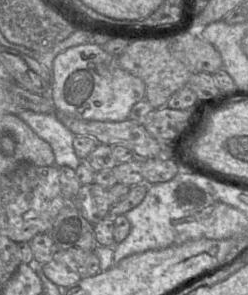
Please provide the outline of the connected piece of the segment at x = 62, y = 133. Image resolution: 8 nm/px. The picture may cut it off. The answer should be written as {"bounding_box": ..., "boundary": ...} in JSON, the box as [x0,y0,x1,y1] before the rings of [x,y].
{"bounding_box":[18,110,82,170],"boundary":[[[24,110],[18,114],[18,117],[51,146],[55,156],[55,166],[67,166],[73,170],[78,168],[82,160],[74,151],[75,135],[56,118],[54,113],[39,114]]]}

